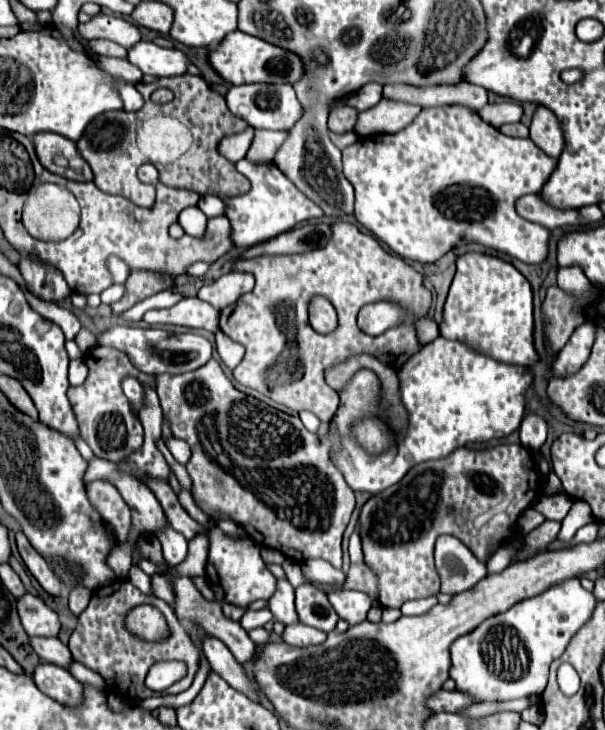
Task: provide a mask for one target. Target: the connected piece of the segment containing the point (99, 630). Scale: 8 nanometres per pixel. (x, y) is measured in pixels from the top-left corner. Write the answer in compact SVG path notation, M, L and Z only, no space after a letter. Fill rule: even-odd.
M114 581L112 585L106 585L104 589L94 591L88 607L84 609L84 613L78 617L78 625L74 629L74 633L70 635L70 653L74 655L76 661L84 663L86 667L94 669L96 673L100 673L104 679L118 679L118 691L128 695L130 691L136 695L132 699L146 699L146 697L164 697L164 695L176 695L186 691L200 667L200 651L196 649L196 645L192 643L190 635L186 633L186 629L180 625L173 608L165 601L157 597L144 595L142 591L138 591L136 587L132 587L128 581L122 581L118 585L118 581ZM142 603L150 603L154 607L158 607L162 611L162 615L168 621L170 627L170 637L160 641L160 643L148 643L142 639L132 637L126 629L124 629L124 615L132 609L132 605L142 605ZM158 661L184 661L188 665L188 675L174 683L172 687L168 687L166 691L152 691L144 685L144 677L148 673L148 669L158 663Z

